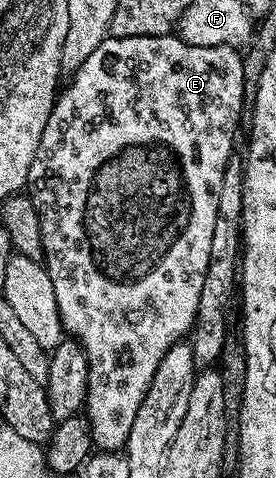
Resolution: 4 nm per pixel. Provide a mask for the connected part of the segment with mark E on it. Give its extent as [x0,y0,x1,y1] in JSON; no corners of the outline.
[27,33,244,452]

